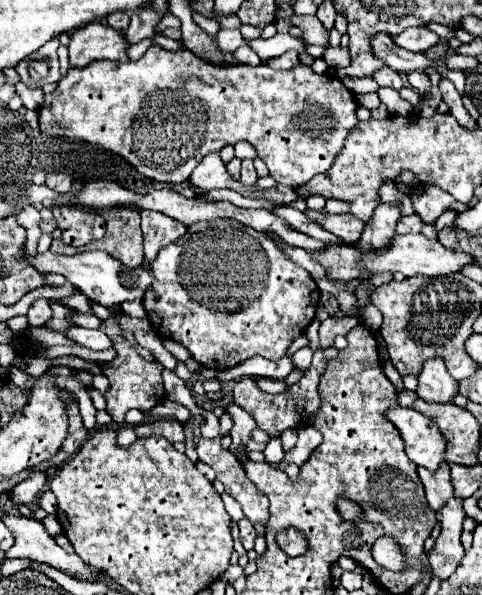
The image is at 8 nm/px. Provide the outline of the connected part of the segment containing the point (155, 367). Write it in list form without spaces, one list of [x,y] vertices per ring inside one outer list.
[[[109,308],[111,316],[107,320],[103,320],[101,324],[101,332],[107,334],[113,342],[113,348],[117,352],[117,356],[111,362],[103,362],[99,364],[99,368],[103,370],[103,374],[109,378],[110,388],[105,394],[107,406],[106,410],[117,424],[123,424],[123,418],[127,414],[127,410],[137,408],[137,410],[151,410],[155,404],[165,400],[165,390],[163,390],[163,366],[157,362],[147,362],[143,360],[137,350],[127,342],[127,338],[123,336],[123,330],[119,326],[119,322],[115,320],[115,316],[121,312],[121,308]]]

